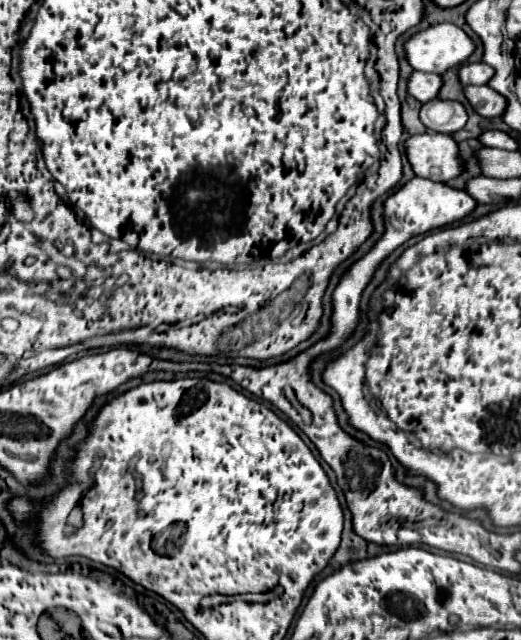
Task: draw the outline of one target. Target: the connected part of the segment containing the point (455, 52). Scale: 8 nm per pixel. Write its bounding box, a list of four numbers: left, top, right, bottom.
[404,23,474,75]

